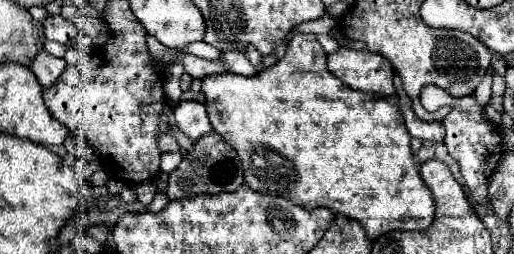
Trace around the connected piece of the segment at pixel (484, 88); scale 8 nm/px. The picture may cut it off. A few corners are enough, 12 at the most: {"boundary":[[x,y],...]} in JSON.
{"boundary":[[489,68],[474,91],[475,100],[488,104],[492,93],[493,69]]}

